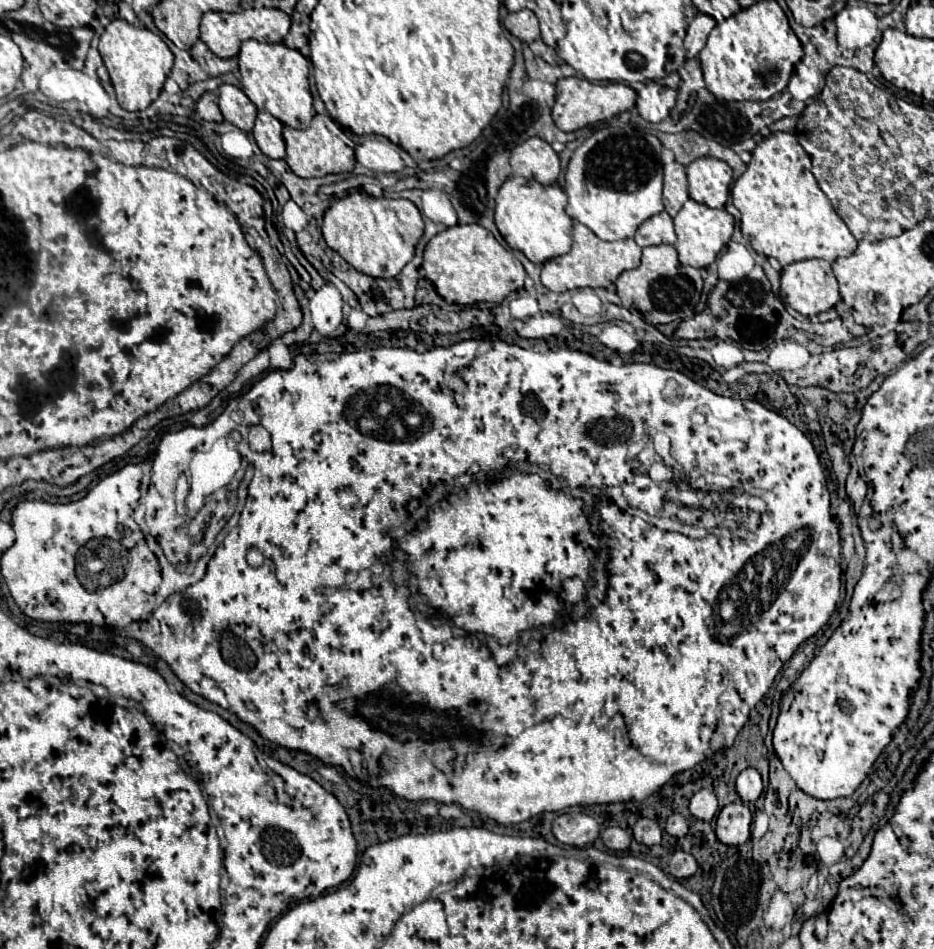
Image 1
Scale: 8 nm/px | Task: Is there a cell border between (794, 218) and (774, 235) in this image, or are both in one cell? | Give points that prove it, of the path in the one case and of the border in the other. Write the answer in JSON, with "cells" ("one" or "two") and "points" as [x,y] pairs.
{"cells":"one","points":[[784,220]]}

